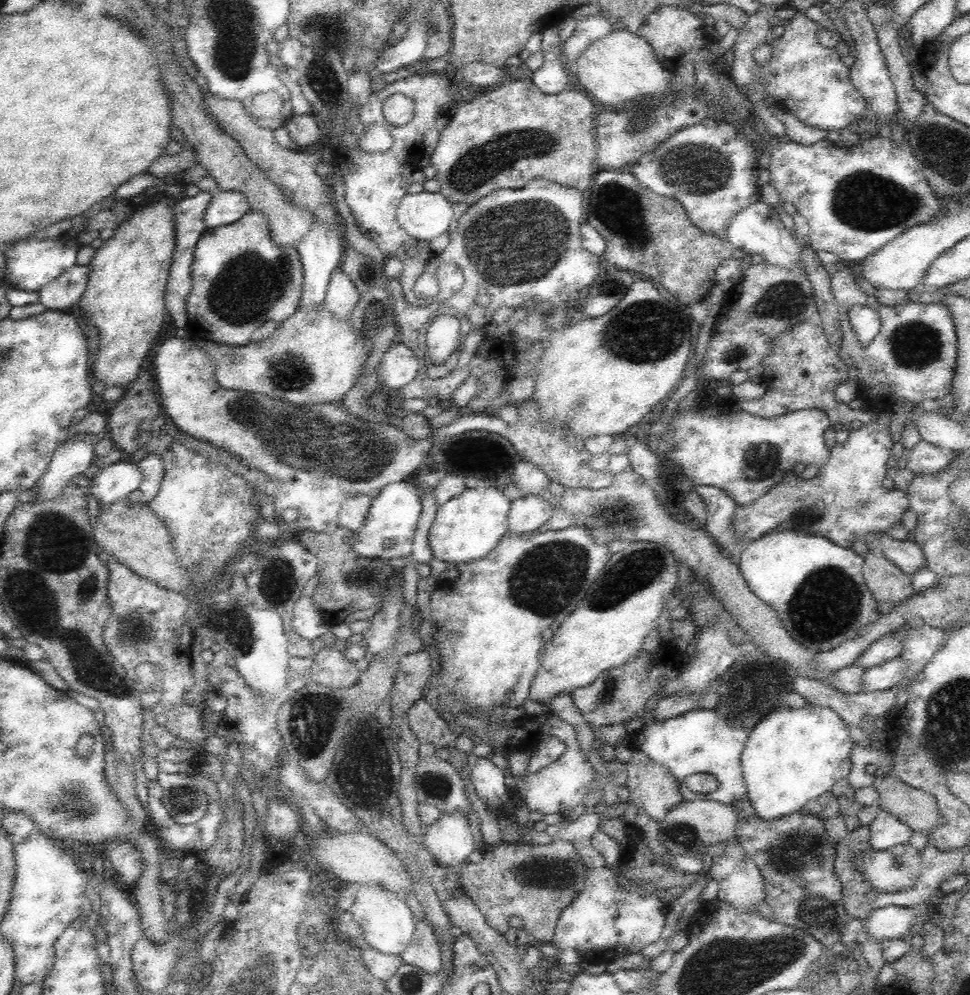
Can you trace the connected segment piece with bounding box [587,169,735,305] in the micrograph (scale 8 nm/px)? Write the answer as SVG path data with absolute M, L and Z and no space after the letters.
M598 170L600 172L595 173L592 182L594 186L590 194L592 198L587 222L597 228L600 236L606 240L605 251L601 254L602 262L606 260L616 268L642 272L640 278L648 278L662 284L682 304L692 305L702 302L709 295L710 286L718 283L715 279L716 266L732 258L735 246L732 246L725 235L718 236L700 230L692 224L679 200L650 191L649 188L642 186L629 170Z

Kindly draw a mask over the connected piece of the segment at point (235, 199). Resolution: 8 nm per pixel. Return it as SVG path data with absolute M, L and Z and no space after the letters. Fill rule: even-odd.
M221 190L211 195L210 204L203 214L203 221L208 229L218 228L236 222L249 209L247 196L241 192Z

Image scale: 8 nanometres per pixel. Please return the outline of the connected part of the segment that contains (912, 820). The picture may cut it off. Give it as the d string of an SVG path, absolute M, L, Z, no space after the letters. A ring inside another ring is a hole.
M891 773L884 774L882 778L876 778L873 786L878 791L878 806L881 810L894 815L900 822L909 826L912 832L926 832L928 834L932 828L936 828L944 822L933 794L910 786Z

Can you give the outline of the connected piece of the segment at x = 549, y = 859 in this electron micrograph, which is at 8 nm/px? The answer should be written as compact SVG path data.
M555 840L550 844L535 845L525 841L504 842L497 845L492 851L483 852L483 858L480 862L462 863L460 883L462 883L464 891L472 897L472 901L492 928L505 934L510 927L508 924L510 918L518 916L523 921L523 927L534 939L547 943L552 940L560 912L584 890L586 870L587 866L576 855L574 845L568 840Z

